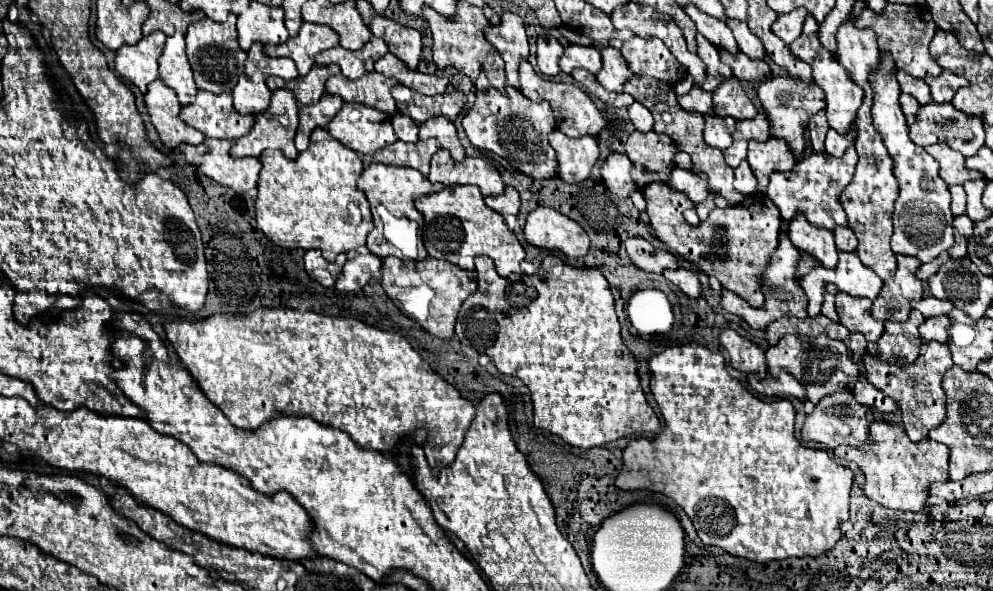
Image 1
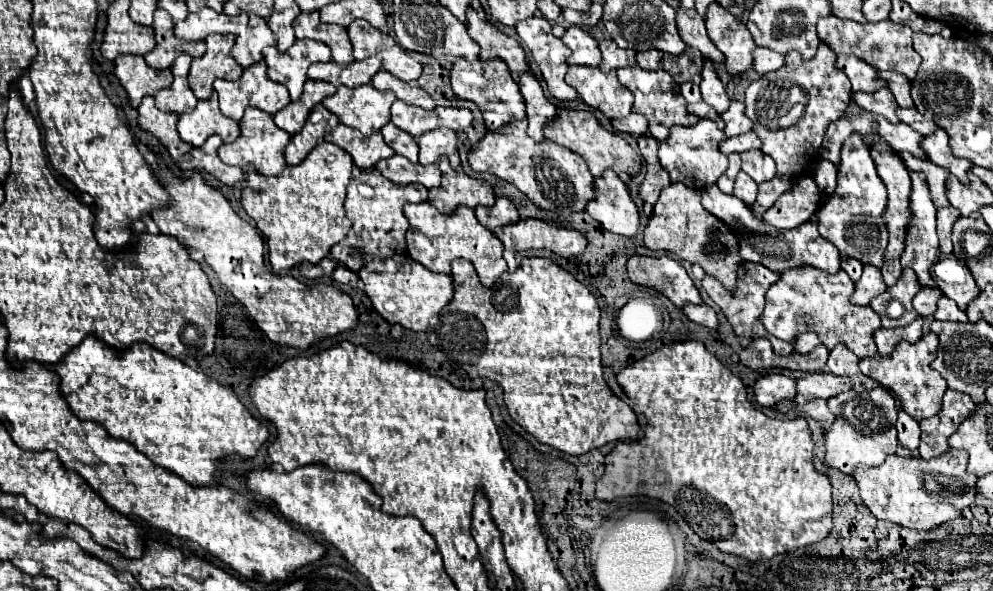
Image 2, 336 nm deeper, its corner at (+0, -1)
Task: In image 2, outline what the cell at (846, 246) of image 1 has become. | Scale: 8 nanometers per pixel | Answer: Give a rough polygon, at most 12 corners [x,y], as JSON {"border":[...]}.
{"border":[[842,258],[842,270],[856,282],[862,276],[858,260]]}

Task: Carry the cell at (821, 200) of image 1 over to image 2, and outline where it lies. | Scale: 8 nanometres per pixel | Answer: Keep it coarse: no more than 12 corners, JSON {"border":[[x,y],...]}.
{"border":[[862,136],[842,146],[820,236],[882,266],[886,188]]}

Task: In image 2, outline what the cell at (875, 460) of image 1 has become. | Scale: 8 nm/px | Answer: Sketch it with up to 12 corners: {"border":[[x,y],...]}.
{"border":[[968,456],[858,468],[878,520],[932,530],[974,504]]}

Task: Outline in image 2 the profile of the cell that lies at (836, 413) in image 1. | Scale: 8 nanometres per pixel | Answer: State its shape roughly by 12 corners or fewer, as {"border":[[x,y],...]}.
{"border":[[888,390],[830,398],[824,462],[844,474],[896,452]]}

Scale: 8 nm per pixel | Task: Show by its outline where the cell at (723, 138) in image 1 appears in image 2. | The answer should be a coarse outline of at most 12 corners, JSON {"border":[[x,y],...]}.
{"border":[[710,120],[670,128],[658,160],[672,182],[704,190],[728,168]]}

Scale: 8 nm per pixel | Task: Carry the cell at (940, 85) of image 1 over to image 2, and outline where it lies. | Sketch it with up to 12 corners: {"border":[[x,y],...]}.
{"border":[[880,72],[900,108],[912,108],[910,80],[894,72]]}

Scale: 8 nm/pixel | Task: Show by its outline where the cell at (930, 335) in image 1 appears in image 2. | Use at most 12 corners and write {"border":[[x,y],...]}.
{"border":[[938,336],[862,358],[920,422],[940,412],[946,380],[930,368]]}

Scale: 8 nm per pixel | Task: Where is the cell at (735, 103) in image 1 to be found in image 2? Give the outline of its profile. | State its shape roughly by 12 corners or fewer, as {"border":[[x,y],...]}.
{"border":[[732,102],[722,114],[726,136],[752,130],[754,122],[744,114],[742,102]]}

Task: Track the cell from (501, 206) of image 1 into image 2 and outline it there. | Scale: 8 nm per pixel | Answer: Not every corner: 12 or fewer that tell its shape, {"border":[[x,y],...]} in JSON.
{"border":[[496,198],[490,208],[474,208],[490,230],[520,220],[512,200]]}

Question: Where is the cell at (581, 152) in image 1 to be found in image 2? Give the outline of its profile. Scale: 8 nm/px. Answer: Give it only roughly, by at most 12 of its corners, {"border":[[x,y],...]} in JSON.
{"border":[[616,172],[596,180],[586,212],[604,230],[634,238],[640,214]]}

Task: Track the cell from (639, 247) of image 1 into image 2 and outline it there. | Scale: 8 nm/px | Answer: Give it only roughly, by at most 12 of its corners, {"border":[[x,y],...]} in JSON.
{"border":[[638,256],[628,260],[634,284],[664,294],[676,308],[702,304],[678,260]]}

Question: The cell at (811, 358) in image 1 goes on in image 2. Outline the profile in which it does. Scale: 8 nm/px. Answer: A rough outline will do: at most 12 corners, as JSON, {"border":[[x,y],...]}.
{"border":[[808,374],[796,382],[796,404],[828,400],[852,388],[834,374]]}

